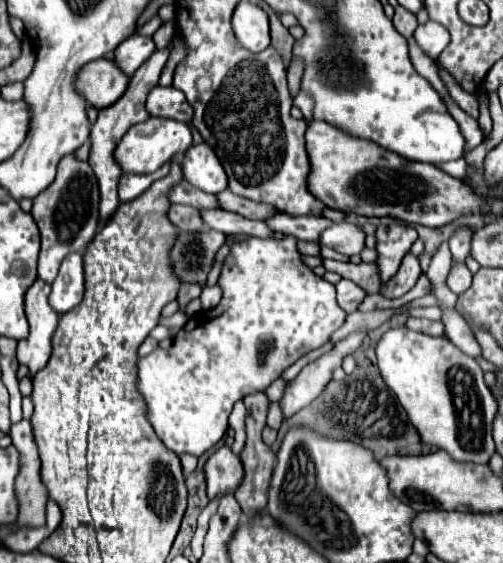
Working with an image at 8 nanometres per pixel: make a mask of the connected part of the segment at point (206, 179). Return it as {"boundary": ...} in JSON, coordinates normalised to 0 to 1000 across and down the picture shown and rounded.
{"boundary":[[[382,258],[362,279],[362,311],[386,332],[410,343],[437,343],[453,329],[453,314],[429,279],[429,272],[410,258]]]}

